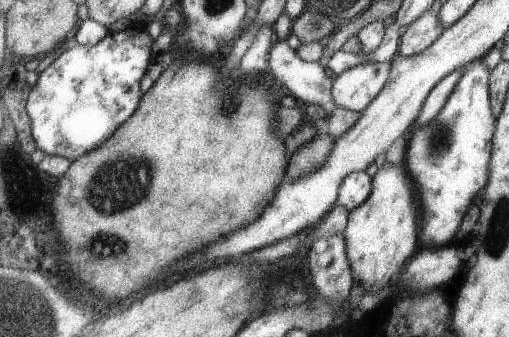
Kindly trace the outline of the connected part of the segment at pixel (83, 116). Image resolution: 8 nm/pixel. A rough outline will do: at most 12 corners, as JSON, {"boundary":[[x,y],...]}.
{"boundary":[[146,25],[75,44],[27,100],[45,155],[100,148],[143,100]]}

